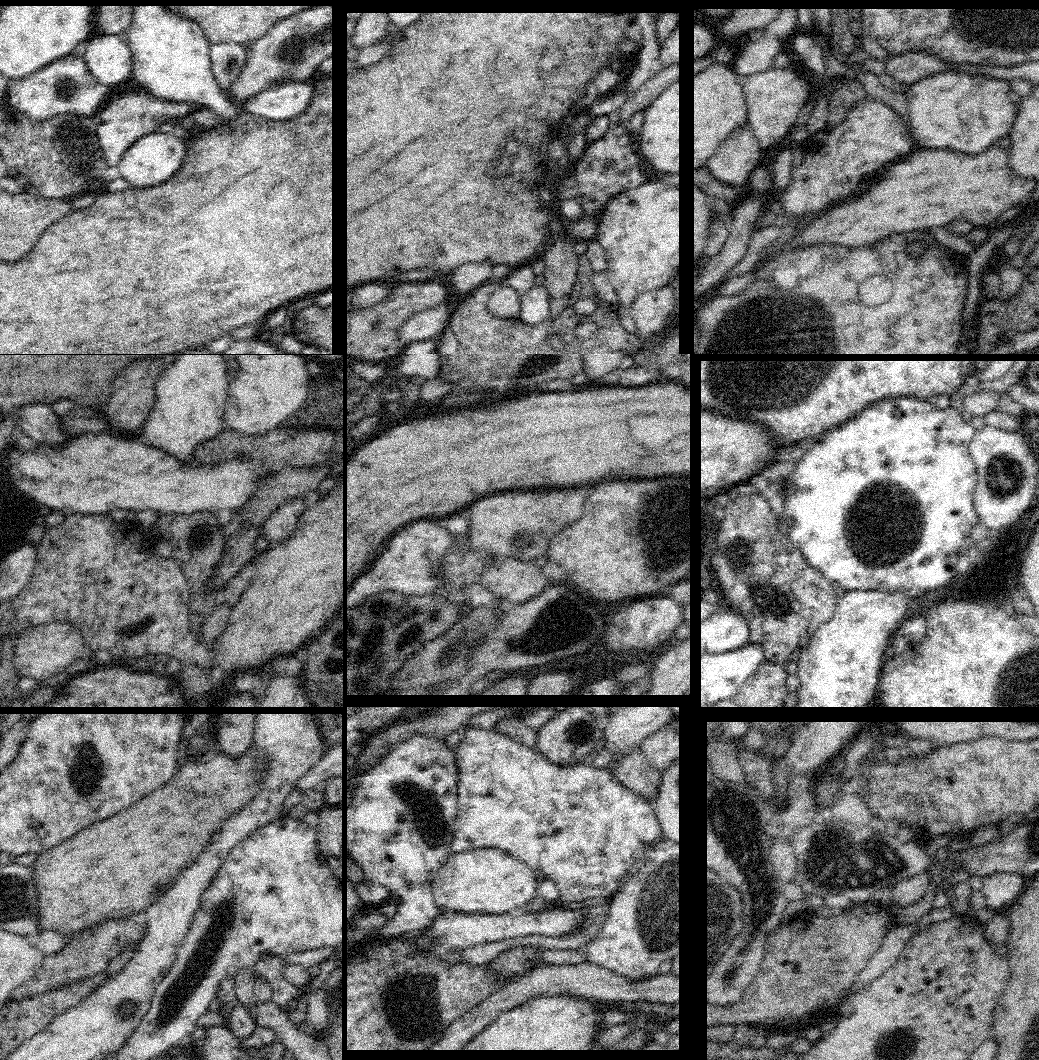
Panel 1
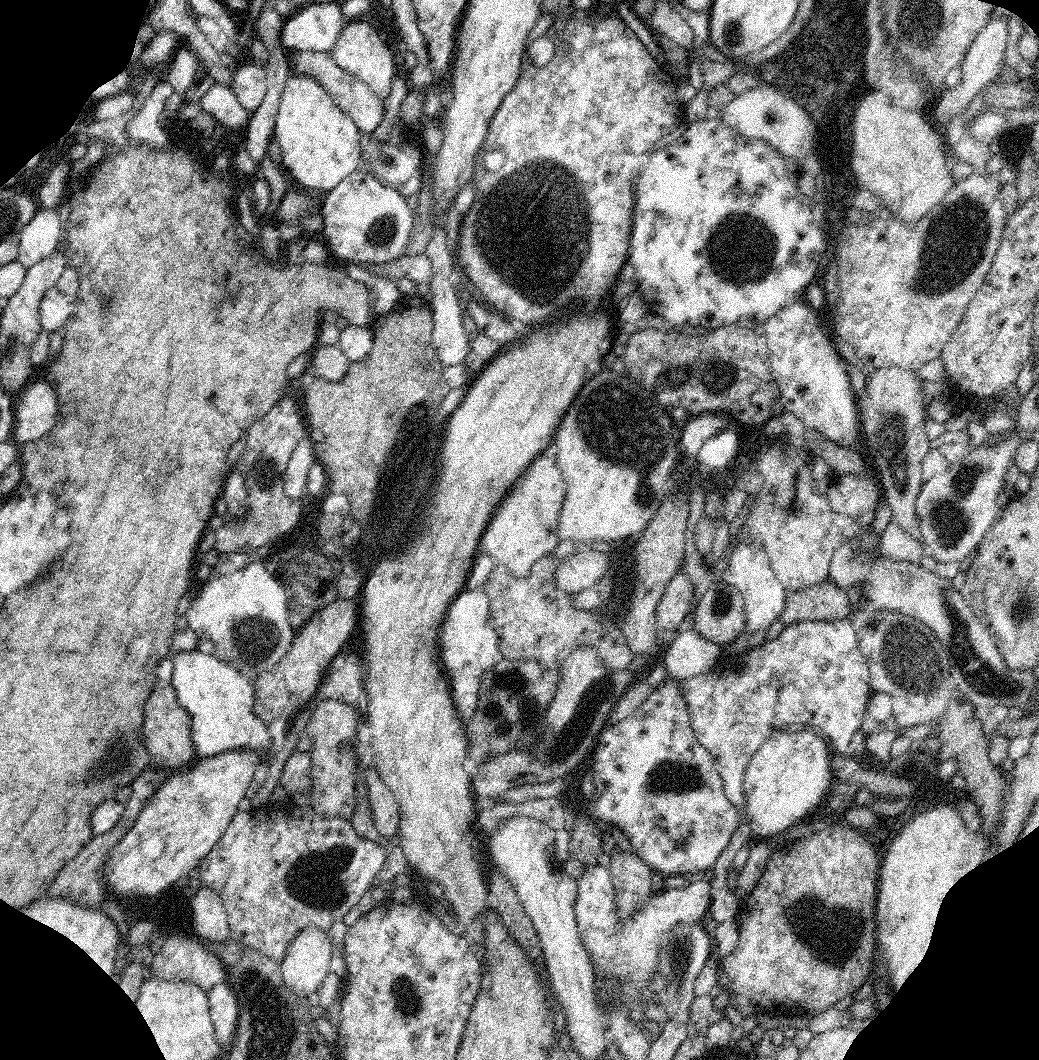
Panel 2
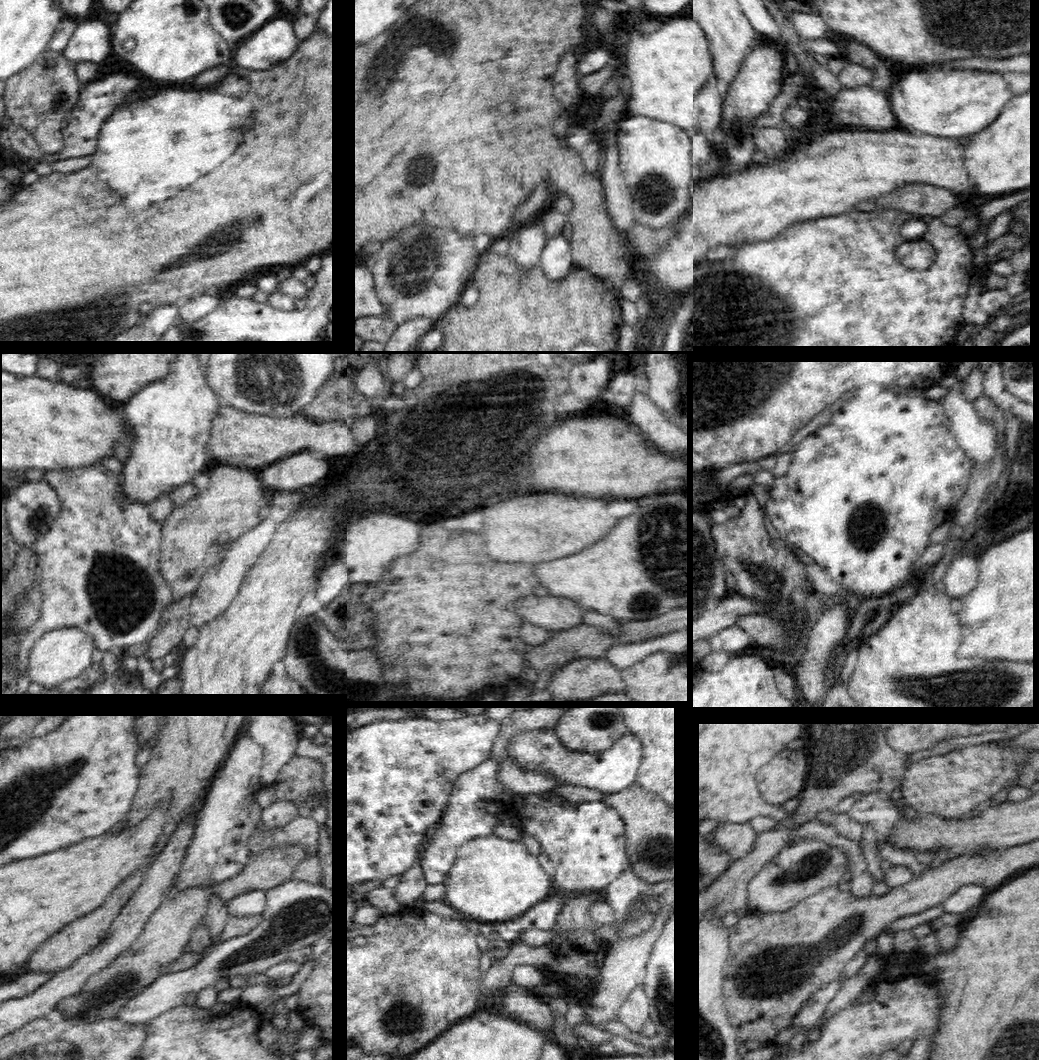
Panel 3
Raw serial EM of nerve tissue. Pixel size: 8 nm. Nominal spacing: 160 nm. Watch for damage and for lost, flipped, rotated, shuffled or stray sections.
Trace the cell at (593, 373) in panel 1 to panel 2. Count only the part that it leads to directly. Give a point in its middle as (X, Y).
(450, 338)

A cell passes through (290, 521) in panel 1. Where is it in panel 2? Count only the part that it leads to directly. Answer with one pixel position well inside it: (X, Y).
(345, 680)

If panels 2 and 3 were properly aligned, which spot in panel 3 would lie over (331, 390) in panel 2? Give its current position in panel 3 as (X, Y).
(506, 287)

